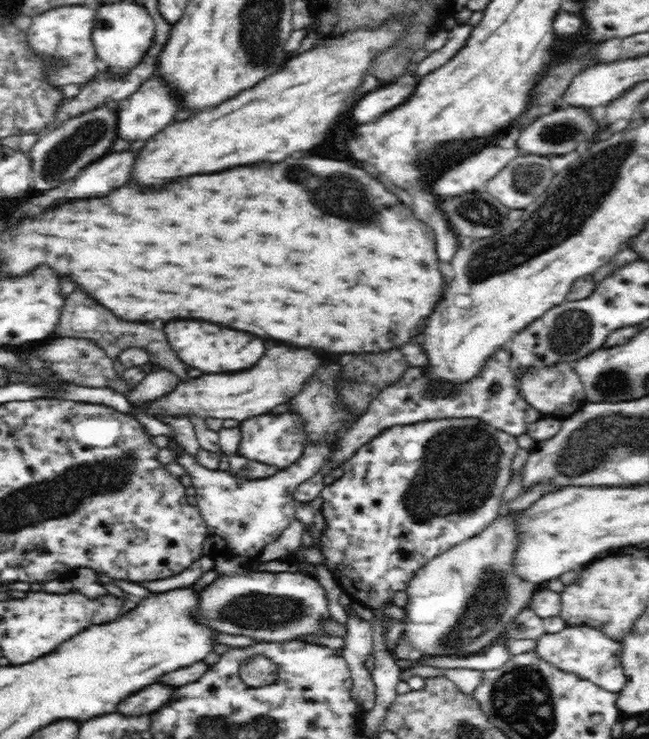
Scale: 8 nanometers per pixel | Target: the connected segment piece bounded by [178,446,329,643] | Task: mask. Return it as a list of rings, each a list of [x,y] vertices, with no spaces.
[[[306,446],[302,454],[286,468],[264,478],[246,478],[244,475],[232,474],[230,471],[212,470],[202,466],[195,458],[184,453],[178,464],[184,466],[195,487],[195,498],[199,513],[204,519],[208,534],[214,539],[215,553],[212,555],[214,564],[214,582],[206,584],[196,594],[196,606],[190,612],[192,620],[202,629],[214,633],[234,636],[247,636],[261,643],[294,641],[300,634],[320,634],[316,631],[317,620],[328,615],[326,595],[312,576],[304,573],[278,573],[278,570],[262,570],[258,566],[258,558],[262,550],[274,542],[280,533],[295,520],[295,496],[298,487],[313,476],[316,476],[328,458],[329,450]]]

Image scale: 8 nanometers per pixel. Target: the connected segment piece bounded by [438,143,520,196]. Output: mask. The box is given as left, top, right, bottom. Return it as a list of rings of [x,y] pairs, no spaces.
[[[493,143],[490,148],[484,148],[480,154],[466,158],[444,172],[438,178],[438,194],[446,196],[462,196],[473,192],[482,192],[488,182],[514,158],[520,155],[518,148],[502,150]]]

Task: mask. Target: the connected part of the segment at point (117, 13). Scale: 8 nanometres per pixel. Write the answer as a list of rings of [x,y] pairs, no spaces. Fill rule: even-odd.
[[[120,2],[118,6],[101,6],[96,8],[94,28],[91,41],[95,50],[95,57],[106,64],[106,74],[116,80],[126,80],[130,72],[135,70],[146,54],[154,45],[156,36],[156,21],[144,5]]]

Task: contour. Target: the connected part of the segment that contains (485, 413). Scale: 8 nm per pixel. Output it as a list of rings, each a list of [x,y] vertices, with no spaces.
[[[507,345],[496,348],[478,370],[478,376],[465,381],[452,381],[442,377],[432,377],[426,367],[408,370],[399,382],[382,389],[371,399],[367,411],[358,420],[358,424],[342,436],[342,448],[334,454],[332,462],[342,463],[361,444],[368,442],[385,428],[404,423],[426,422],[441,418],[476,417],[510,434],[519,436],[526,430],[529,422],[540,419],[537,412],[522,398],[517,389],[518,362]]]

